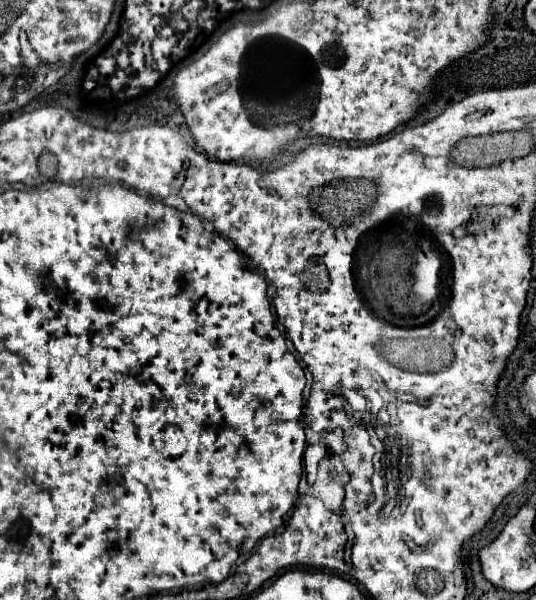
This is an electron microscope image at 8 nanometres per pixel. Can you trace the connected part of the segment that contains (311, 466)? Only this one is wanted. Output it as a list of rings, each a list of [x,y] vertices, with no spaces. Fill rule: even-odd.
[[[320,444],[310,446],[310,448],[312,448],[312,452],[308,452],[308,456],[306,456],[306,474],[308,474],[308,484],[314,482],[314,476],[316,476],[318,464],[320,464],[320,460],[326,456],[326,454],[316,454],[316,448],[320,450]]]

